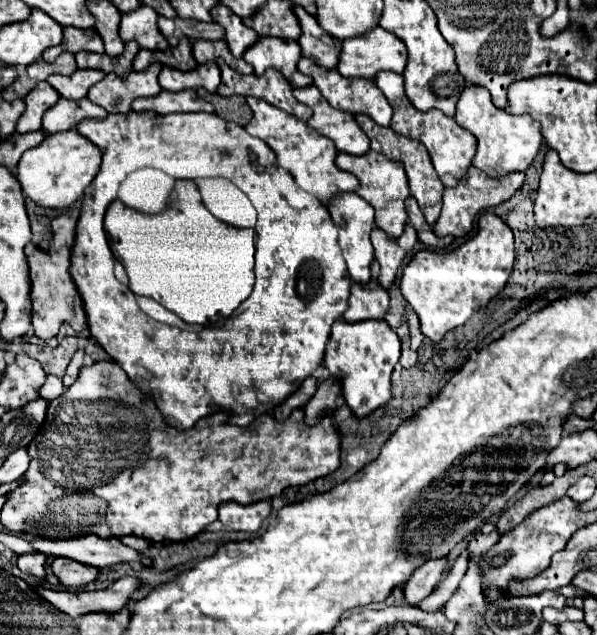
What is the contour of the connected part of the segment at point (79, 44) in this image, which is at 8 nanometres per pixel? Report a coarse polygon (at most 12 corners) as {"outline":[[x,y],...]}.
{"outline":[[63,29],[63,41],[43,53],[47,63],[63,51],[103,53],[95,29]]}

